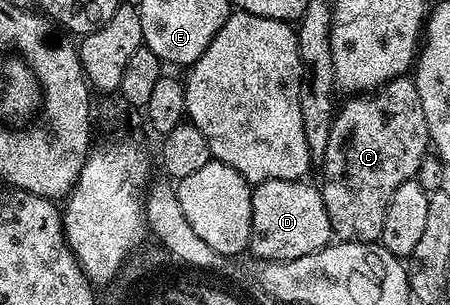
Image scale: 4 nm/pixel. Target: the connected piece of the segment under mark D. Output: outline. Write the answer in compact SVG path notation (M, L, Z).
M268 179L253 186L249 252L255 253L259 262L300 259L331 244L330 220L322 190L317 184L309 185L308 182L306 179Z

